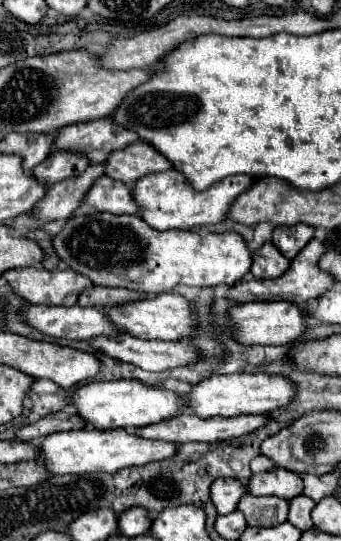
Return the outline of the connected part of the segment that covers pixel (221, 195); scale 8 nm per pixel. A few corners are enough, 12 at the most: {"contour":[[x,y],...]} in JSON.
{"contour":[[180,171],[140,179],[140,217],[158,231],[226,221],[248,191],[232,175],[196,191]]}

